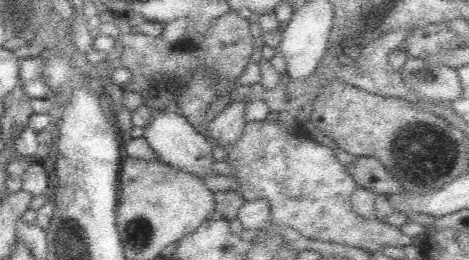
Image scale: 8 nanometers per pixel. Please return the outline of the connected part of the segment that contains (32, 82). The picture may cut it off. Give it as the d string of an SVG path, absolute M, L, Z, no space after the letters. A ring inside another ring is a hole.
M42 55L30 56L30 58L22 59L19 67L19 82L22 91L30 98L44 98L51 100L54 96L52 89L48 87L48 83L42 77L43 60Z

